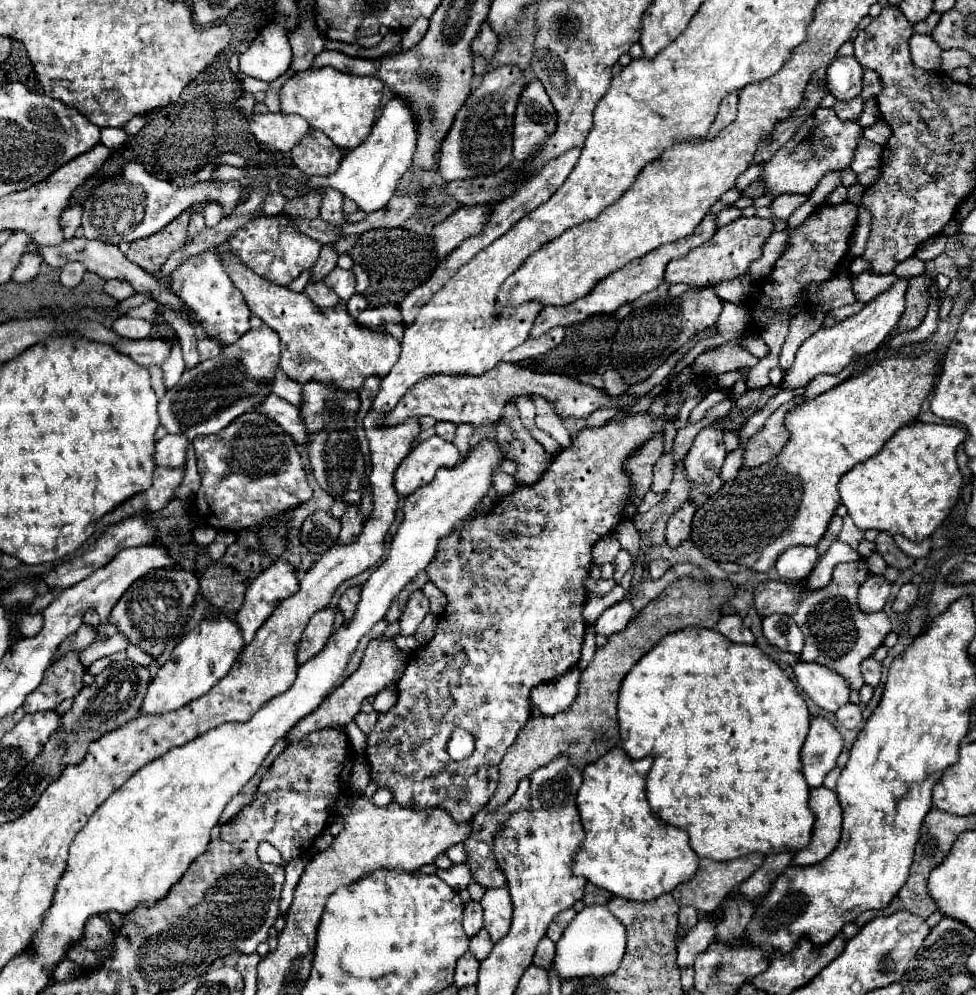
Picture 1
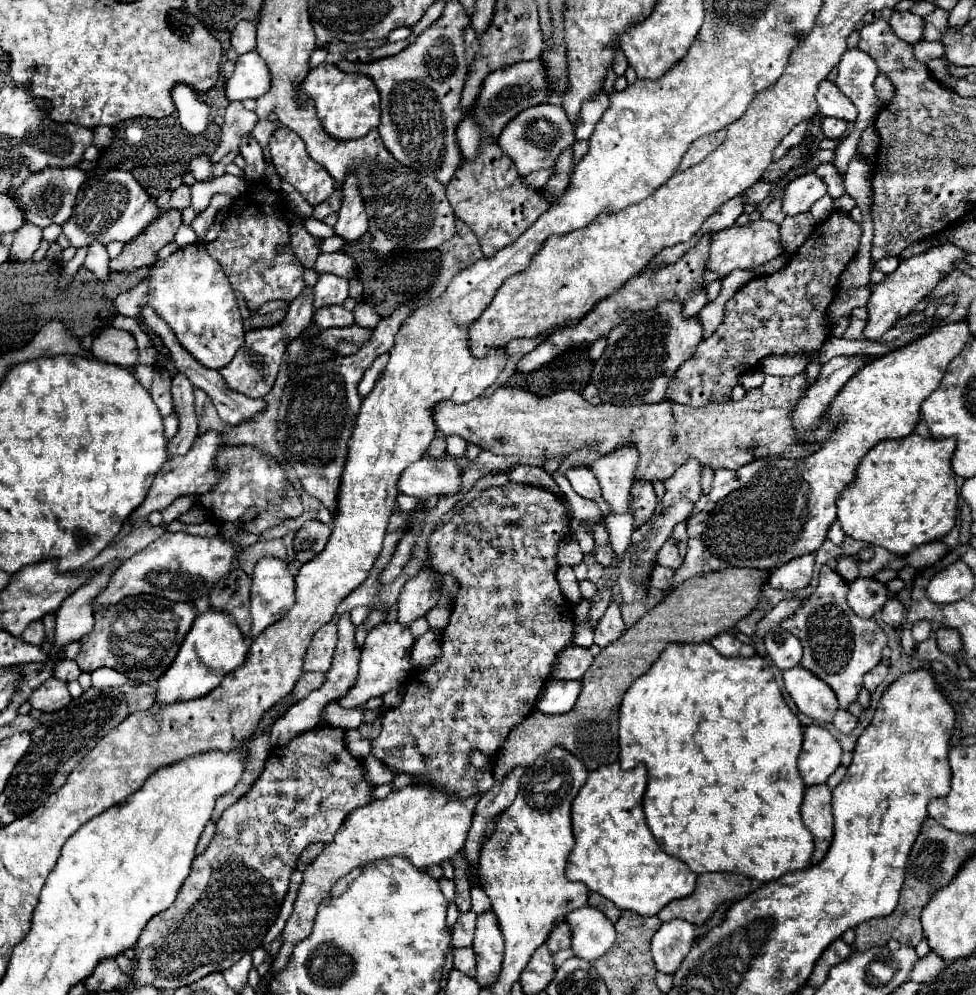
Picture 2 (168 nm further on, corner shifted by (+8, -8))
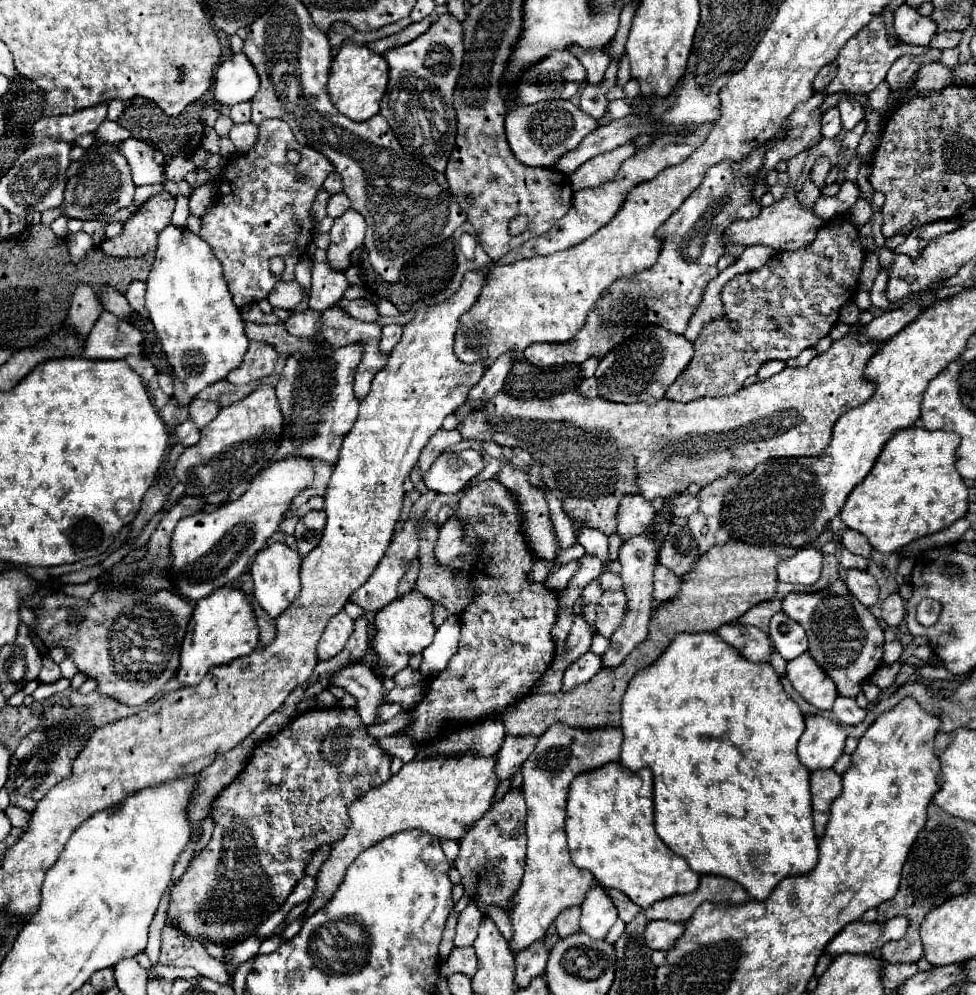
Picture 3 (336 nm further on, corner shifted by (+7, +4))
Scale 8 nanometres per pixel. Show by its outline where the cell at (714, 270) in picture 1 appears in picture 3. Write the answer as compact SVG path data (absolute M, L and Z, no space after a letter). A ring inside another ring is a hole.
M788 192L782 200L774 202L768 208L760 208L758 216L750 220L732 222L722 236L724 244L740 244L740 246L770 246L774 250L798 250L814 240L814 232L822 226L822 220L812 212L798 204L794 192Z

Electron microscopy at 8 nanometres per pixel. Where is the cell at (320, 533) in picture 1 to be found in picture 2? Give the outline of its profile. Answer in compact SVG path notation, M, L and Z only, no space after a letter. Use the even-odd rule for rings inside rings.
M309 520L305 522L297 534L295 534L295 556L299 562L309 562L311 558L315 558L327 544L331 536L331 526L319 522L319 520Z

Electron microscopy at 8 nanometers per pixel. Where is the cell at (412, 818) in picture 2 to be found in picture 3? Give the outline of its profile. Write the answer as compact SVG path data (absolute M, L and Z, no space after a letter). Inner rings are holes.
M474 754L462 756L432 756L424 760L412 760L402 766L398 774L394 774L380 788L370 790L366 796L356 800L348 808L350 826L344 838L332 844L328 860L322 864L316 876L316 890L308 900L308 908L304 910L304 918L318 912L328 898L332 898L334 890L342 882L346 868L356 860L356 856L378 844L380 840L402 832L402 830L424 830L438 840L460 840L470 826L478 818L490 810L492 796L498 786L498 778L494 774L496 758L482 758Z

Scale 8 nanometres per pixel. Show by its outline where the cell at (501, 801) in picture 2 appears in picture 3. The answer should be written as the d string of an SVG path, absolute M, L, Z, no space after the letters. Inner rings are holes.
M504 738L504 744L500 748L500 752L496 754L496 766L494 772L498 776L498 780L510 780L522 766L522 762L530 756L530 752L534 750L538 738Z

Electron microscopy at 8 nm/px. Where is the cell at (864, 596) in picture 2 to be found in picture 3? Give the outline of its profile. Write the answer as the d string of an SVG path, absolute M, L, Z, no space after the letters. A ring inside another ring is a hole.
M850 568L846 572L846 586L864 606L870 608L878 602L878 582L870 572Z

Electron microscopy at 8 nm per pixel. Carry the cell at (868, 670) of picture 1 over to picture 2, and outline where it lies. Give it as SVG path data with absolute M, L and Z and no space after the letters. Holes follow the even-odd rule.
M885 664L875 666L871 672L865 674L865 688L867 688L869 692L875 692L875 688L885 680L887 672L889 672L889 666L885 666Z

